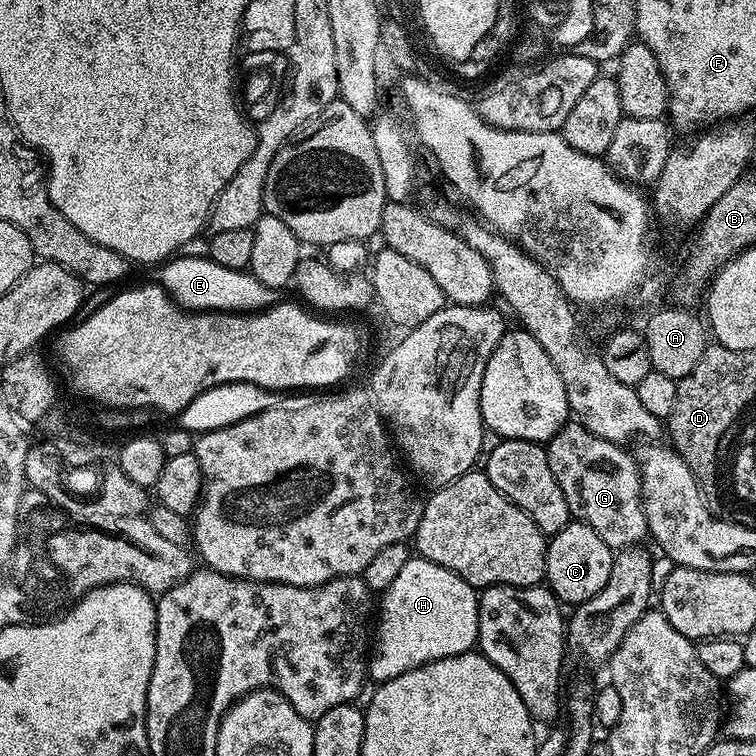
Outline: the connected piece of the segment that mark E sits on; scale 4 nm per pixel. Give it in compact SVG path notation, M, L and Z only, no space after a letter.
M180 254L166 260L158 269L157 281L162 289L185 311L222 311L247 314L263 311L283 301L281 289L266 286L251 271L219 266L207 256Z

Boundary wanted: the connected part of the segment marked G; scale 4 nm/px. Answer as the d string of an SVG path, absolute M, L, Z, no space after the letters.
M569 422L564 425L554 438L547 441L548 461L555 480L566 497L566 506L572 511L572 520L590 526L606 546L613 550L634 548L641 543L640 539L648 536L648 523L644 513L644 499L640 485L640 466L624 453L625 449L618 444L612 444L606 438L598 438L598 434L590 434L582 425Z

